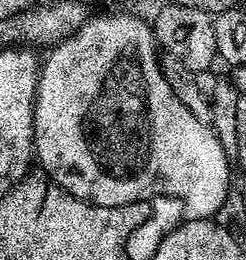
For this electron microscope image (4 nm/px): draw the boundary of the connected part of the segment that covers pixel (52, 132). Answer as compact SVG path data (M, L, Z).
M111 16L103 18L93 24L86 23L80 27L74 34L67 36L64 40L56 45L50 51L50 56L43 60L39 68L37 77L37 98L33 101L33 147L35 149L35 160L39 163L40 171L50 176L55 183L60 186L63 191L71 193L75 198L86 200L89 204L98 204L99 206L123 206L127 202L139 202L140 200L152 201L153 196L174 196L175 199L181 200L181 204L185 207L185 216L190 220L208 220L216 217L217 211L225 204L225 199L229 196L229 160L230 157L223 150L223 146L219 146L219 138L213 132L212 127L206 121L195 118L195 114L191 114L191 110L187 110L187 106L183 106L183 102L179 102L179 98L175 98L175 94L171 90L171 86L167 86L167 78L161 73L161 62L159 59L159 48L153 39L153 29L148 23L145 24L137 16Z

